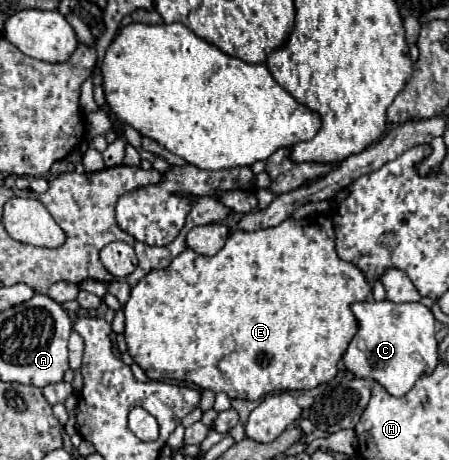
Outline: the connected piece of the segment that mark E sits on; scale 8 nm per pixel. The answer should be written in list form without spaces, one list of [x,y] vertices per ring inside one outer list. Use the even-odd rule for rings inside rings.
[[[317,214],[309,216],[303,220],[287,218],[283,224],[267,230],[257,230],[257,232],[241,232],[235,230],[225,246],[211,258],[199,256],[193,250],[185,250],[179,254],[169,268],[165,270],[151,270],[133,290],[131,298],[125,304],[125,340],[129,346],[129,354],[133,360],[143,368],[143,372],[151,380],[179,380],[187,384],[195,384],[199,388],[207,388],[211,392],[225,392],[231,400],[233,398],[243,398],[243,400],[259,400],[271,392],[281,392],[281,390],[313,390],[319,384],[331,382],[337,376],[337,362],[345,354],[349,342],[353,340],[353,334],[357,332],[357,324],[351,312],[353,302],[363,302],[373,294],[373,288],[365,274],[351,262],[343,262],[335,250],[335,230],[333,222],[327,214]]]

